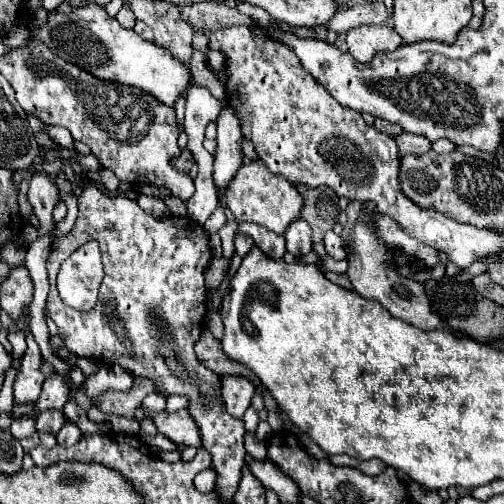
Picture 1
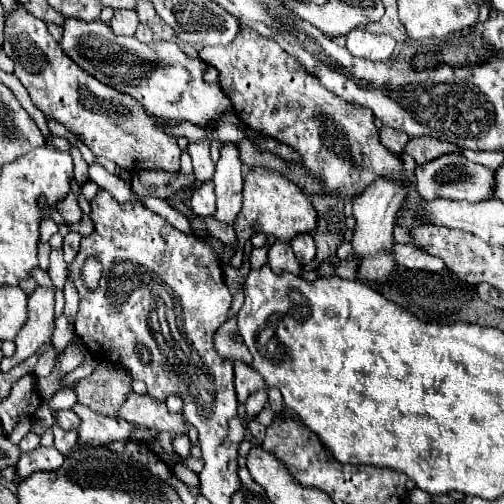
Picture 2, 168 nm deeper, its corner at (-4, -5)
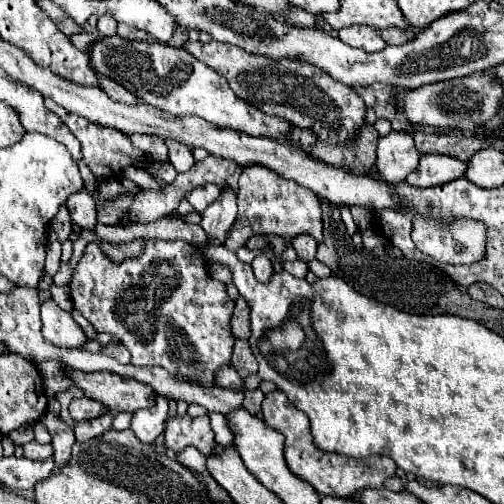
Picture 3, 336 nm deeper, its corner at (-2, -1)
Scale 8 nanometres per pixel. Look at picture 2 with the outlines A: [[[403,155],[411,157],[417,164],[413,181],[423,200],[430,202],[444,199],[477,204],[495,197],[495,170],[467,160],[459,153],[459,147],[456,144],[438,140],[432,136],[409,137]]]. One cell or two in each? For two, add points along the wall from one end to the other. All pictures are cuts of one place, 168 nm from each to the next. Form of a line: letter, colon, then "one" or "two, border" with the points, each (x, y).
A: two, border (458, 153), (444, 153), (417, 165)

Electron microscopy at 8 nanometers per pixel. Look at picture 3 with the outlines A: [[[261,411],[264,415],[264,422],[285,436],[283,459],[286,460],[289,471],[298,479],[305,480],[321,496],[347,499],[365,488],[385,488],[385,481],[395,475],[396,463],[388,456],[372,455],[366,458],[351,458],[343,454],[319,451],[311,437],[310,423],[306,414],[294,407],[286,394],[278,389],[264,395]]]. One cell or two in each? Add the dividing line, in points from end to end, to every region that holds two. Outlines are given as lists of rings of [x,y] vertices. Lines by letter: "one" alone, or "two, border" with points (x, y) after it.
A: one

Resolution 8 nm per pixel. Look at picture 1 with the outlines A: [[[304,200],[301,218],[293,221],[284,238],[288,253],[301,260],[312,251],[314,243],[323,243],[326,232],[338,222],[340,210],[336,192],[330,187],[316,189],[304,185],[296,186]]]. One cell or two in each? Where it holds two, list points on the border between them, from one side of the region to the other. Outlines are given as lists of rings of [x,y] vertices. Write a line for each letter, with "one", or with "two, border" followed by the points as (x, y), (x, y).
A: two, border (300, 218), (310, 228), (312, 244)

